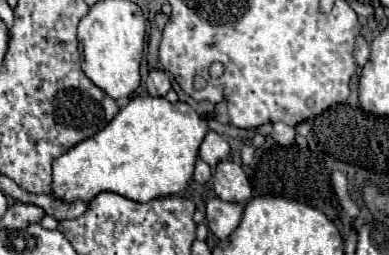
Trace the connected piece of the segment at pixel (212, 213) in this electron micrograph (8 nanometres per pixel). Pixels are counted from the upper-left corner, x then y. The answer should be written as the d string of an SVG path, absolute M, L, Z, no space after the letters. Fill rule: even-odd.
M210 199L206 203L206 221L210 231L218 239L226 239L240 223L244 207L240 203L226 203L220 199Z

